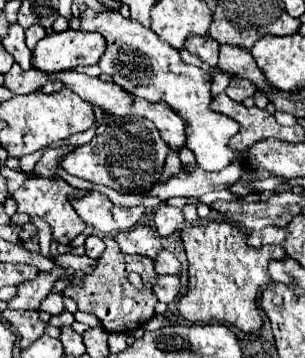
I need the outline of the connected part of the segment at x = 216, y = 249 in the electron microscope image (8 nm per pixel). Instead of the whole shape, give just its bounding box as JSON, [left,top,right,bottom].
[179,221,285,331]

